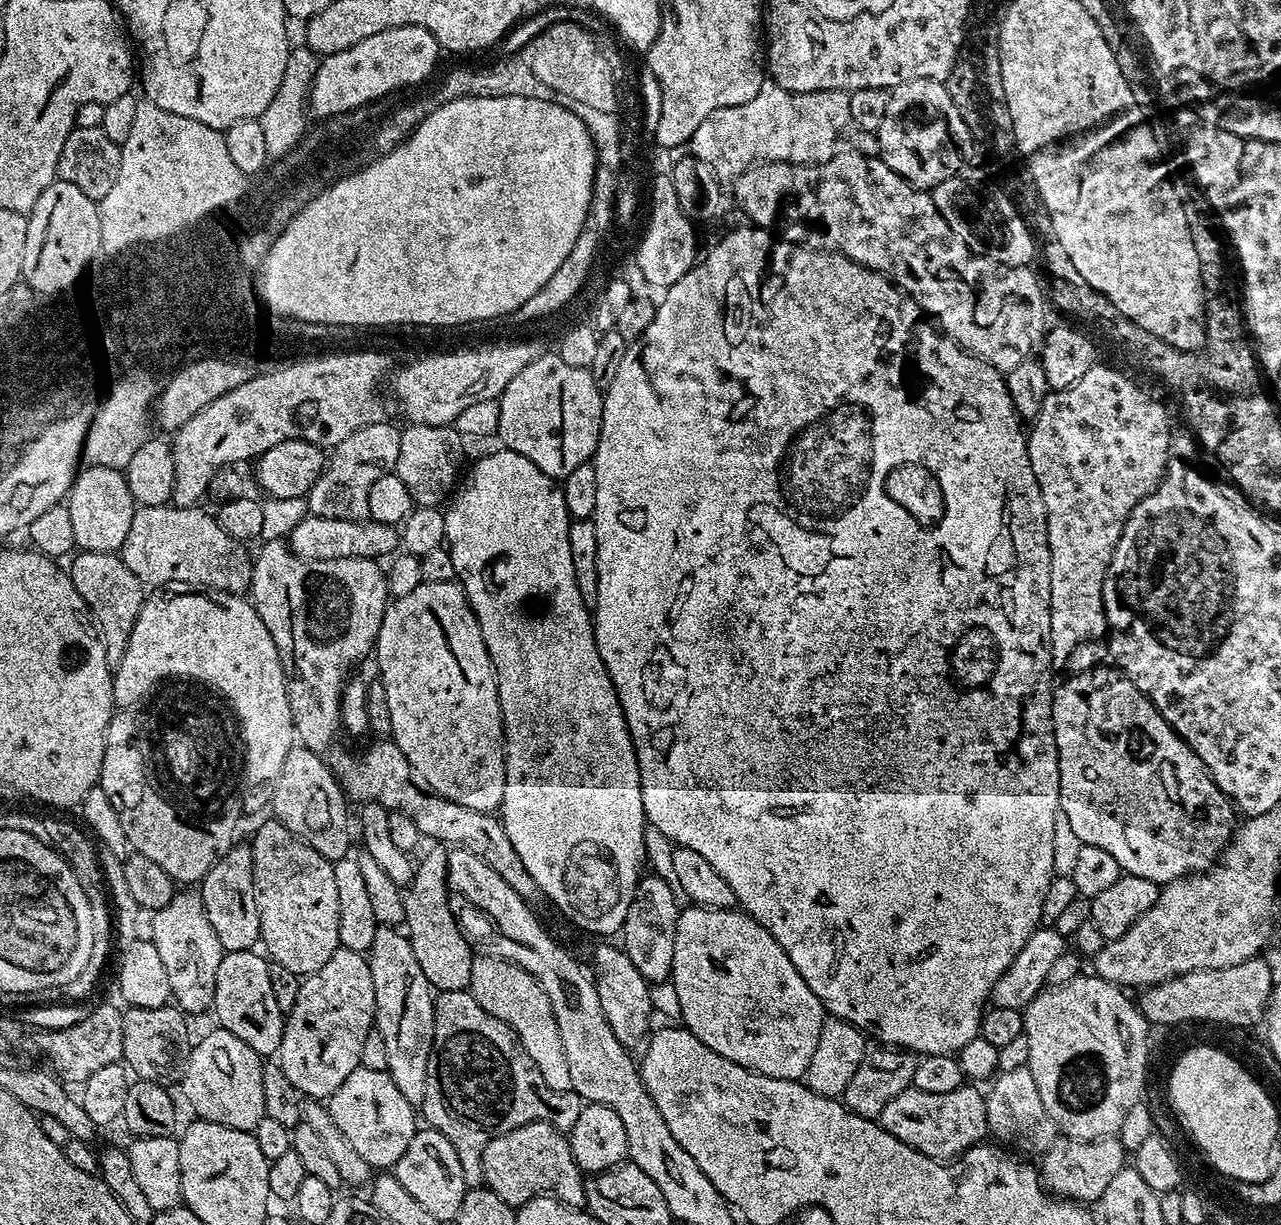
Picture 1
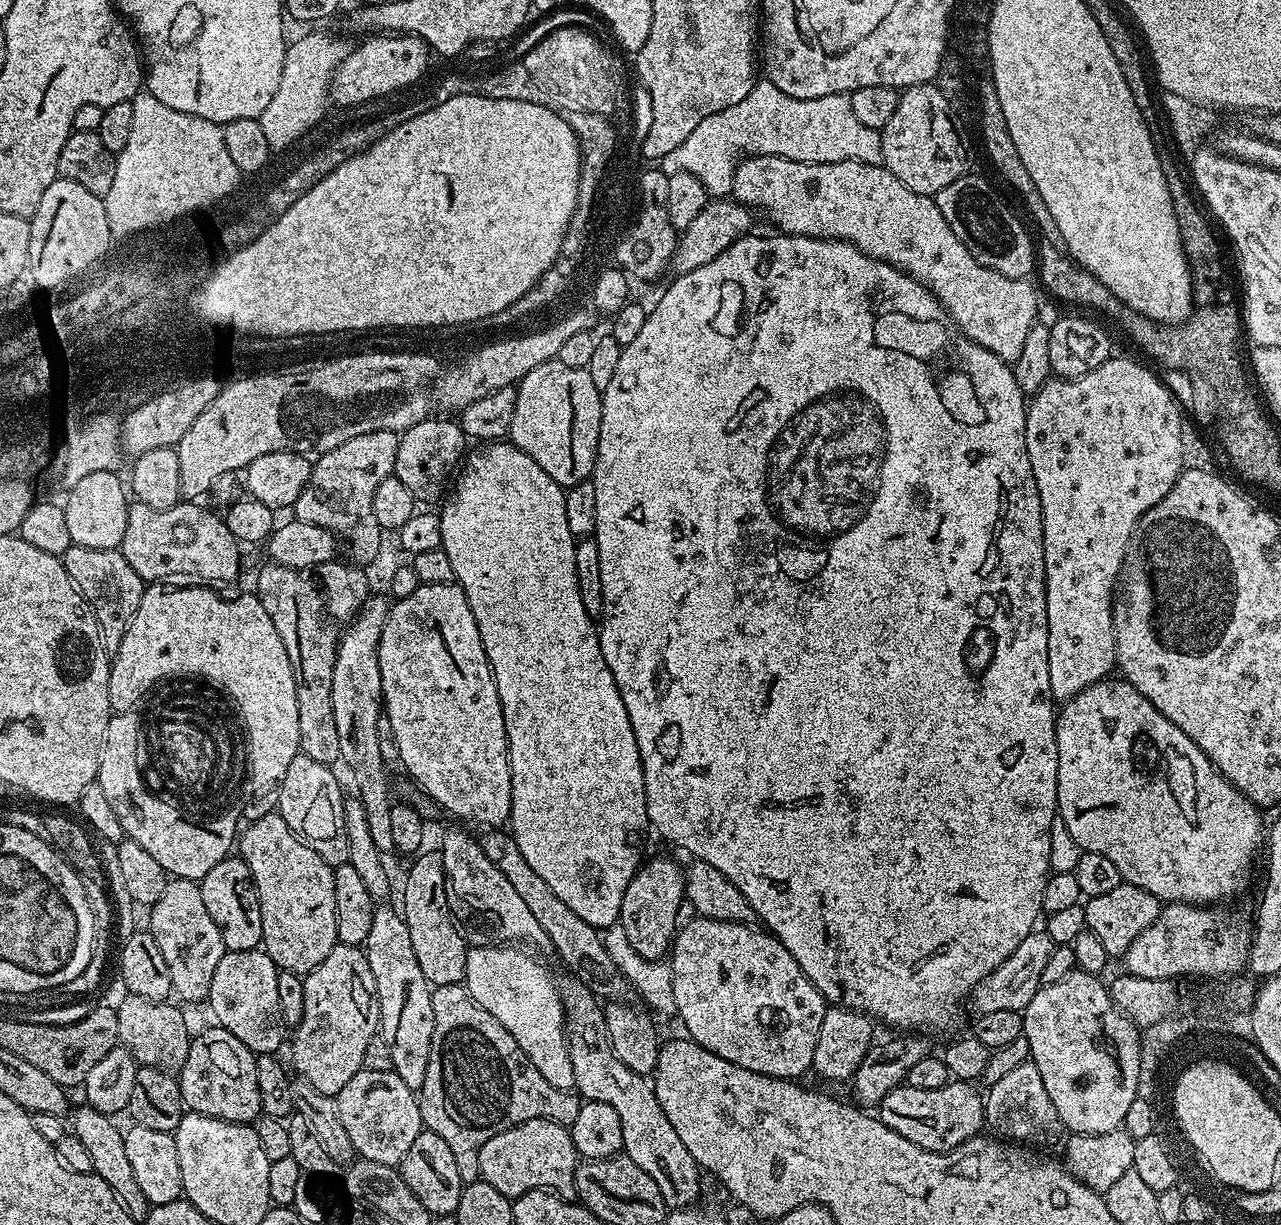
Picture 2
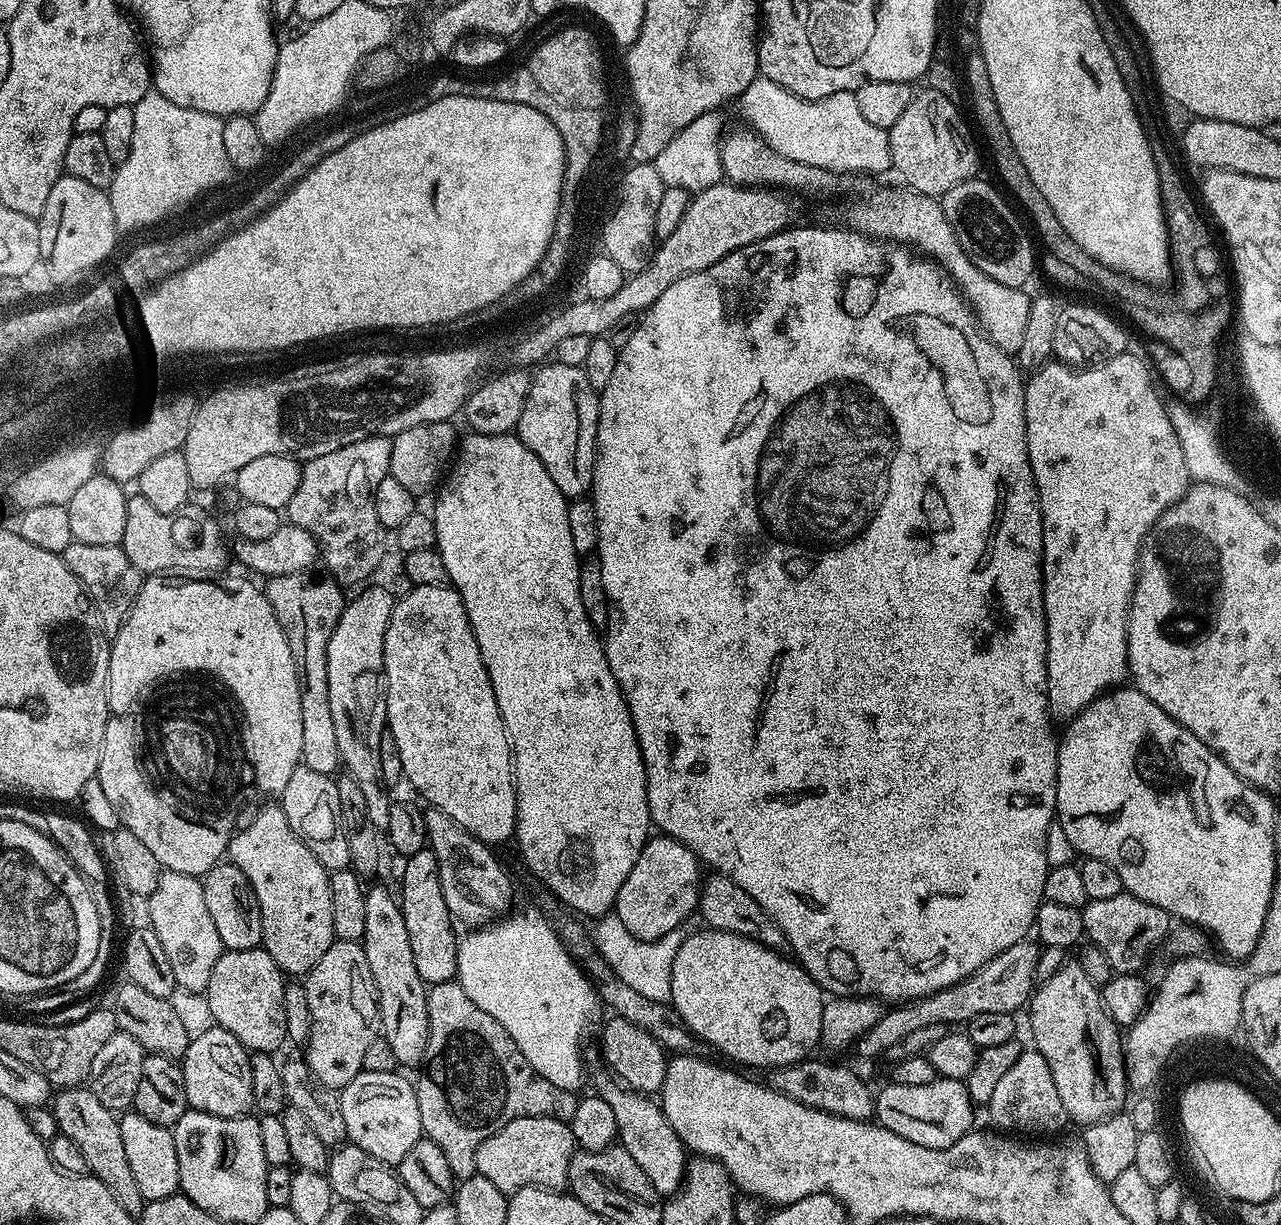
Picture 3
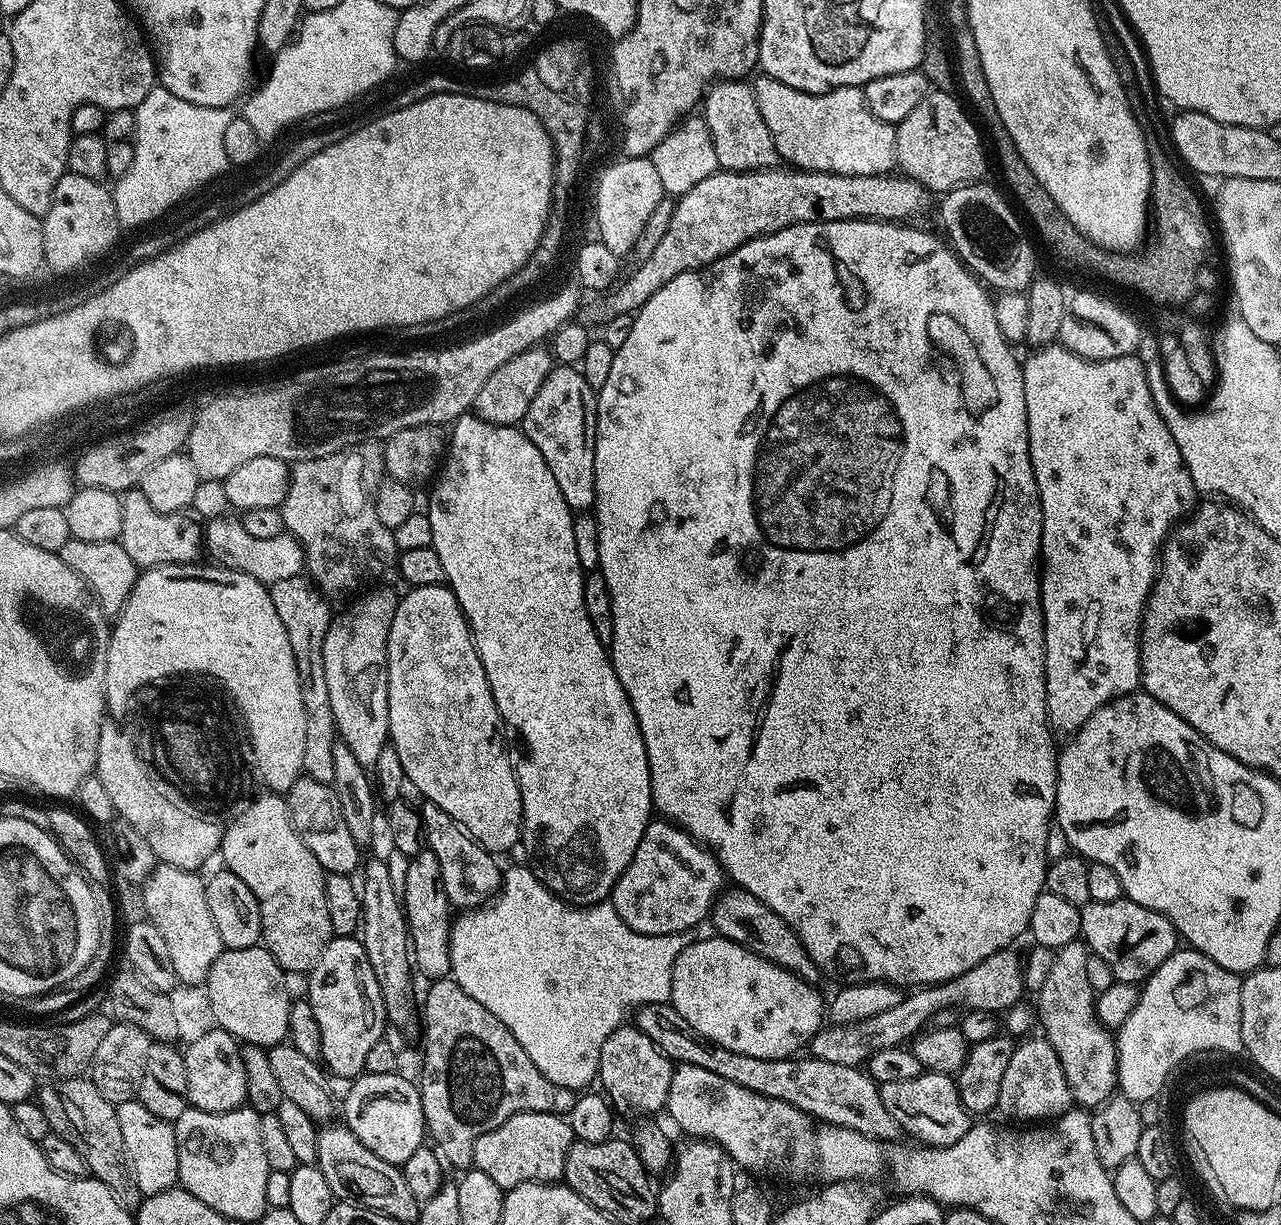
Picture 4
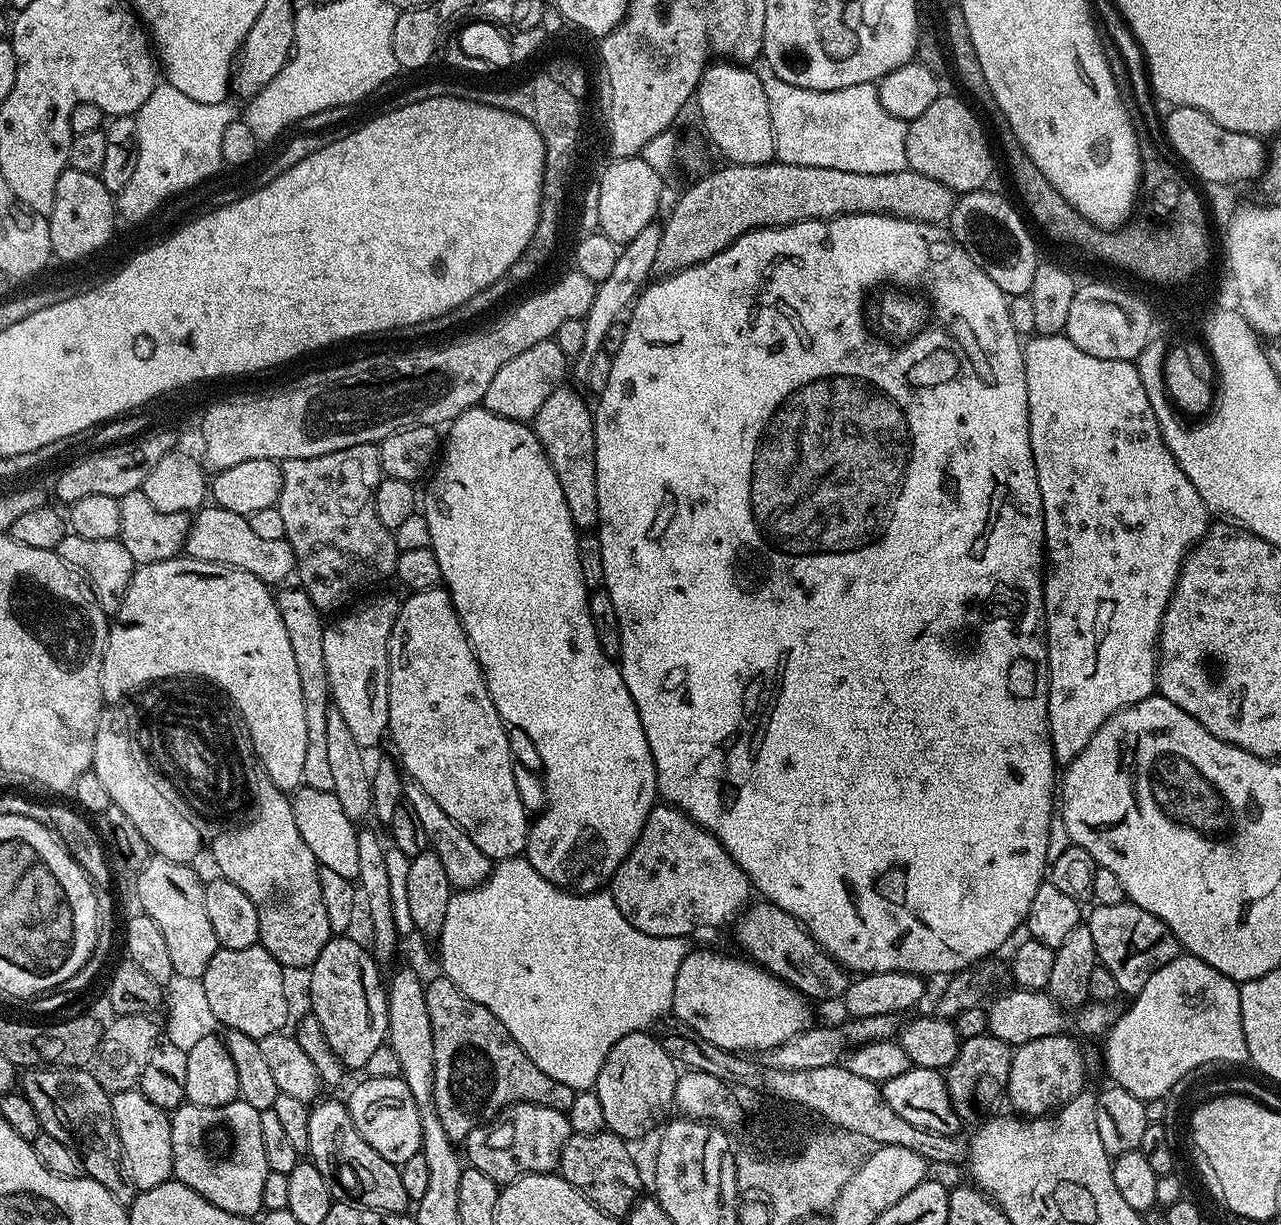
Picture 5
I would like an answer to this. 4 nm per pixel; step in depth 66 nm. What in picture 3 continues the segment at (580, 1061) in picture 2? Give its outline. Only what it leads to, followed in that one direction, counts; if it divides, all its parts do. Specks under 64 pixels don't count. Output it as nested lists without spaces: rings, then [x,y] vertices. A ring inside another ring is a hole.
[[[608,1078],[608,1081],[598,1088],[598,1094],[606,1102],[610,1102],[614,1110],[614,1122],[618,1122],[616,1135],[619,1147],[625,1148],[630,1158],[634,1158],[634,1162],[642,1166],[646,1178],[650,1178],[654,1190],[658,1190],[661,1198],[675,1196],[680,1191],[680,1185],[684,1183],[686,1149],[678,1134],[674,1134],[674,1126],[670,1126],[664,1109],[645,1093],[621,1086],[612,1078]]]

